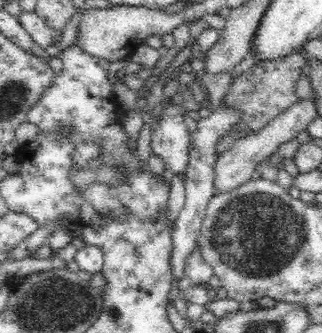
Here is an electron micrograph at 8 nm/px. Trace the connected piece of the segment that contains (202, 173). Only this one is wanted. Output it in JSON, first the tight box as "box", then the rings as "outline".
{"box":[170,101,238,282],"outline":[[[221,101],[221,105],[215,113],[212,113],[206,119],[197,120],[197,129],[190,137],[190,147],[188,153],[188,166],[186,172],[183,174],[186,200],[183,203],[183,208],[180,209],[179,215],[174,221],[174,231],[172,234],[172,251],[170,259],[171,274],[173,275],[173,282],[179,282],[185,278],[185,267],[187,261],[193,251],[199,248],[199,239],[202,233],[201,227],[206,216],[206,209],[209,199],[214,195],[213,176],[215,157],[214,147],[215,143],[223,136],[225,132],[238,120],[238,111],[226,107]]]}

